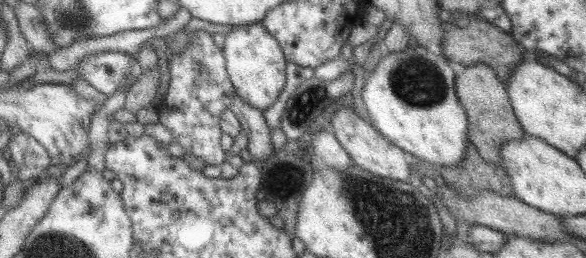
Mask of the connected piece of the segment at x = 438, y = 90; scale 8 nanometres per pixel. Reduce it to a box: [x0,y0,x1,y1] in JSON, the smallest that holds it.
[362,46,468,169]

